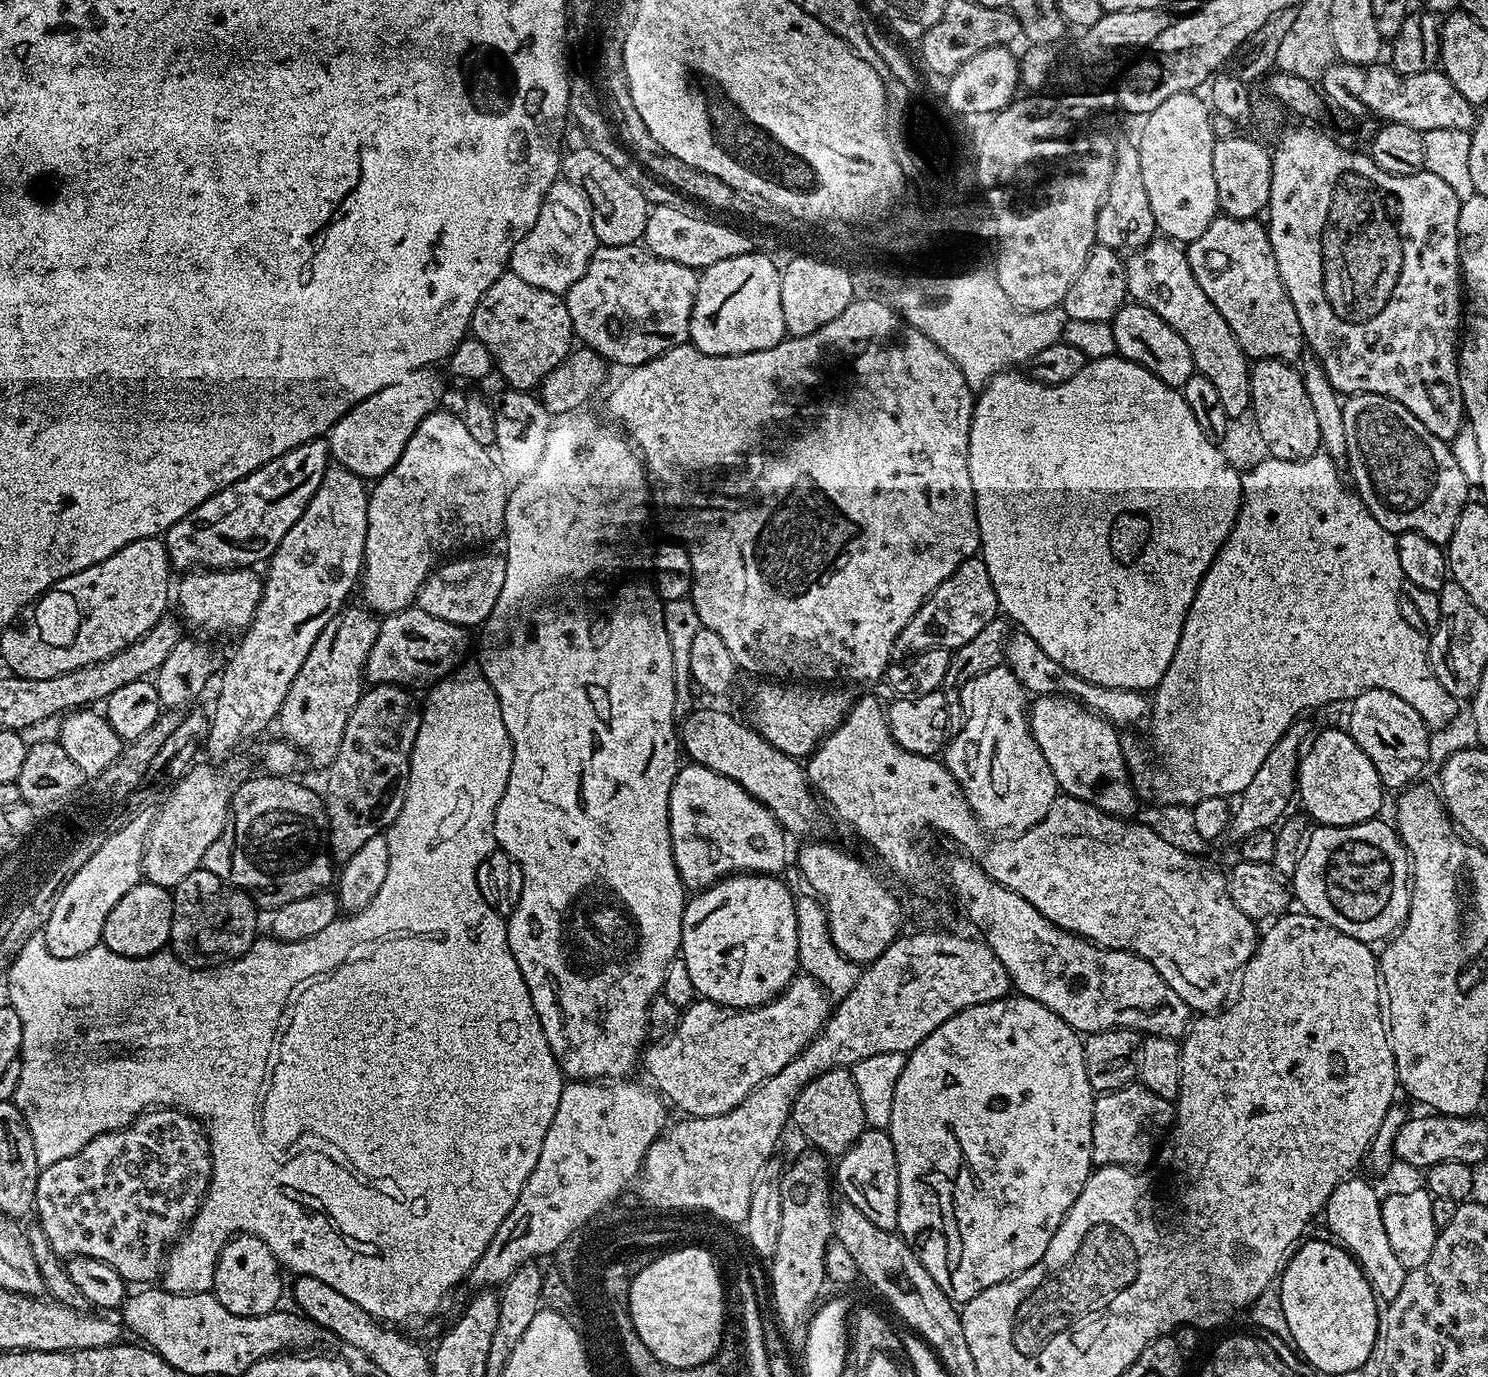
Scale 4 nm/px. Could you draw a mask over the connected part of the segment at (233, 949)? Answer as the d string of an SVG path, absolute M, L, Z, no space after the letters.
M203 866L196 868L190 874L186 874L186 878L182 878L182 882L174 890L172 905L174 906L174 918L172 919L170 948L177 960L189 964L192 968L214 968L218 964L227 964L229 960L237 960L239 956L245 956L252 949L252 943L258 939L258 932L256 932L256 912L258 913L258 908L257 905L252 903L251 896L238 888L232 887L225 877L210 874Z

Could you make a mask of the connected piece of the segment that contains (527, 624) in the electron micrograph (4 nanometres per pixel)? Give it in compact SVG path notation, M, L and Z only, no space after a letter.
M581 410L571 413L559 421L553 427L552 434L548 439L546 454L542 454L542 462L538 462L538 470L534 470L529 476L523 477L520 484L508 493L508 505L506 506L506 541L508 540L508 552L506 551L506 582L502 586L502 592L494 605L493 619L490 626L483 629L484 641L480 644L479 667L484 669L484 676L490 682L490 686L496 691L496 697L502 710L502 720L506 722L506 730L512 739L512 765L510 766L510 778L506 786L506 794L502 794L502 802L498 802L498 810L494 814L494 838L499 851L510 854L518 862L518 866L524 875L522 894L516 903L516 909L511 916L507 917L508 945L510 954L514 954L514 962L518 962L518 970L522 970L522 978L526 978L526 986L530 990L530 998L534 1002L534 1010L538 1014L538 1022L542 1026L542 1034L546 1034L546 1042L554 1054L557 1066L569 1081L594 1080L601 1078L624 1078L629 1075L632 1067L637 1067L638 1057L646 1044L648 1031L648 1007L655 996L661 995L661 988L667 977L667 970L672 960L676 959L680 951L680 939L682 938L682 914L686 903L686 889L678 874L678 866L674 866L674 854L672 853L672 839L670 838L670 792L676 781L677 774L682 767L682 740L678 735L678 720L675 714L675 680L674 680L674 657L670 648L670 641L666 634L666 626L663 625L664 605L649 576L650 564L647 559L640 556L620 556L620 544L627 542L631 536L636 536L648 524L648 508L650 512L650 485L648 474L643 459L635 447L630 443L629 437L623 431L611 428L603 424L594 413L589 410Z

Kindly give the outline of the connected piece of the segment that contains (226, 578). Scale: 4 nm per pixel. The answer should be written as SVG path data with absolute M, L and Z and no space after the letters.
M230 568L227 570L197 570L185 575L180 584L180 589L175 589L174 600L180 603L179 615L183 623L192 628L201 628L204 632L236 632L247 628L256 613L256 607L260 604L262 580L255 576L252 568Z

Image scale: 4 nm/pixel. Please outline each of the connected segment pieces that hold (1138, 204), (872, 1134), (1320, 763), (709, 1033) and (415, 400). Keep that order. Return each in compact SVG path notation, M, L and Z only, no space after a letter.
M1135 143L1116 145L1116 161L1108 192L1096 214L1096 243L1117 250L1135 250L1146 246L1157 235L1154 213L1146 198L1146 186L1142 183L1142 158Z
M868 1128L860 1135L858 1142L854 1142L852 1149L837 1159L835 1164L834 1184L839 1195L858 1206L858 1210L862 1210L862 1214L866 1214L874 1226L882 1226L882 1230L887 1232L893 1231L898 1222L898 1158L887 1131Z
M1343 727L1322 729L1312 745L1303 749L1296 770L1296 786L1298 800L1304 803L1303 811L1309 817L1312 815L1320 826L1350 826L1373 819L1386 794L1373 762Z
M803 974L789 982L775 1000L759 1004L756 1008L728 1008L700 998L681 1011L680 1021L672 1035L649 1043L643 1049L642 1068L644 1064L648 1071L647 1079L655 1085L661 1097L668 1102L673 1100L684 1111L681 1113L689 1117L726 1114L741 1104L762 1082L766 1082L766 1078L774 1078L782 1066L790 1063L818 1035L829 1015L828 993L818 981Z
M433 367L412 371L402 382L378 391L351 408L328 433L331 459L364 480L384 476L397 464L414 430L441 407L444 382L436 371Z

